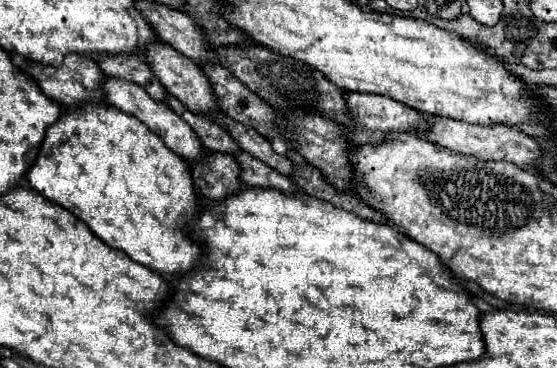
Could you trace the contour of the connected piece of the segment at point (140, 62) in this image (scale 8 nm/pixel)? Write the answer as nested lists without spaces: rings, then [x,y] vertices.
[[[111,56],[111,60],[97,60],[99,68],[107,72],[111,78],[127,80],[133,84],[139,84],[149,92],[149,96],[157,102],[167,102],[169,92],[159,82],[159,78],[153,74],[149,64],[139,56]]]

